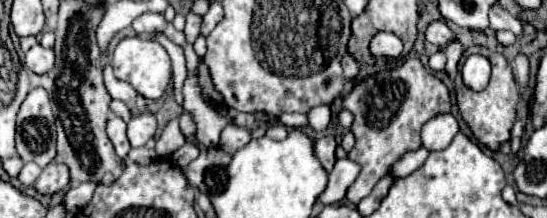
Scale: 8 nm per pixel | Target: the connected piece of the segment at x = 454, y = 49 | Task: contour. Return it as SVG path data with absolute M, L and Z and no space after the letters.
M455 38L455 40L451 40L449 44L447 44L447 48L445 48L445 54L447 54L447 74L451 76L451 78L455 78L455 74L457 74L457 62L459 62L459 58L461 58L461 54L463 54L463 44Z

